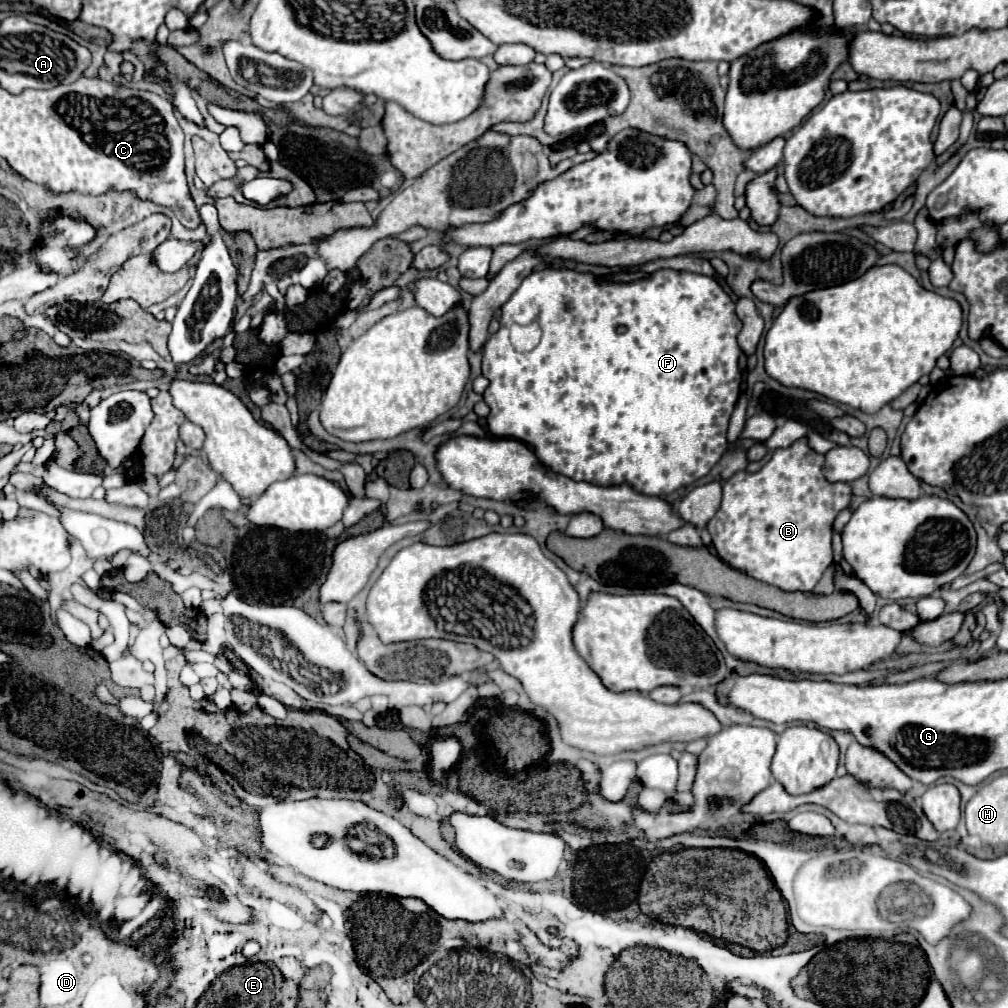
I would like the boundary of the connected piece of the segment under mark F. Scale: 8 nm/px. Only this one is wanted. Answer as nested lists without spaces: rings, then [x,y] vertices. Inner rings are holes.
[[[571,267],[561,269],[537,269],[523,283],[517,291],[509,297],[509,301],[501,307],[501,329],[489,337],[483,347],[483,375],[491,381],[487,391],[483,393],[485,403],[491,407],[487,417],[489,431],[497,437],[511,437],[519,439],[529,445],[543,465],[551,467],[555,473],[571,477],[573,481],[587,481],[601,487],[611,485],[631,485],[637,493],[643,495],[667,495],[679,487],[689,487],[701,481],[723,457],[727,451],[727,425],[735,403],[739,399],[739,357],[741,349],[737,345],[737,335],[741,329],[741,321],[735,315],[735,303],[723,291],[723,287],[707,275],[689,273],[689,271],[675,271],[675,269],[659,269],[649,273],[637,281],[609,281],[597,277],[593,273],[579,273]],[[537,321],[541,327],[541,341],[531,353],[517,353],[509,343],[509,327],[511,323],[531,323]],[[615,327],[625,327],[625,333],[617,333]]]

